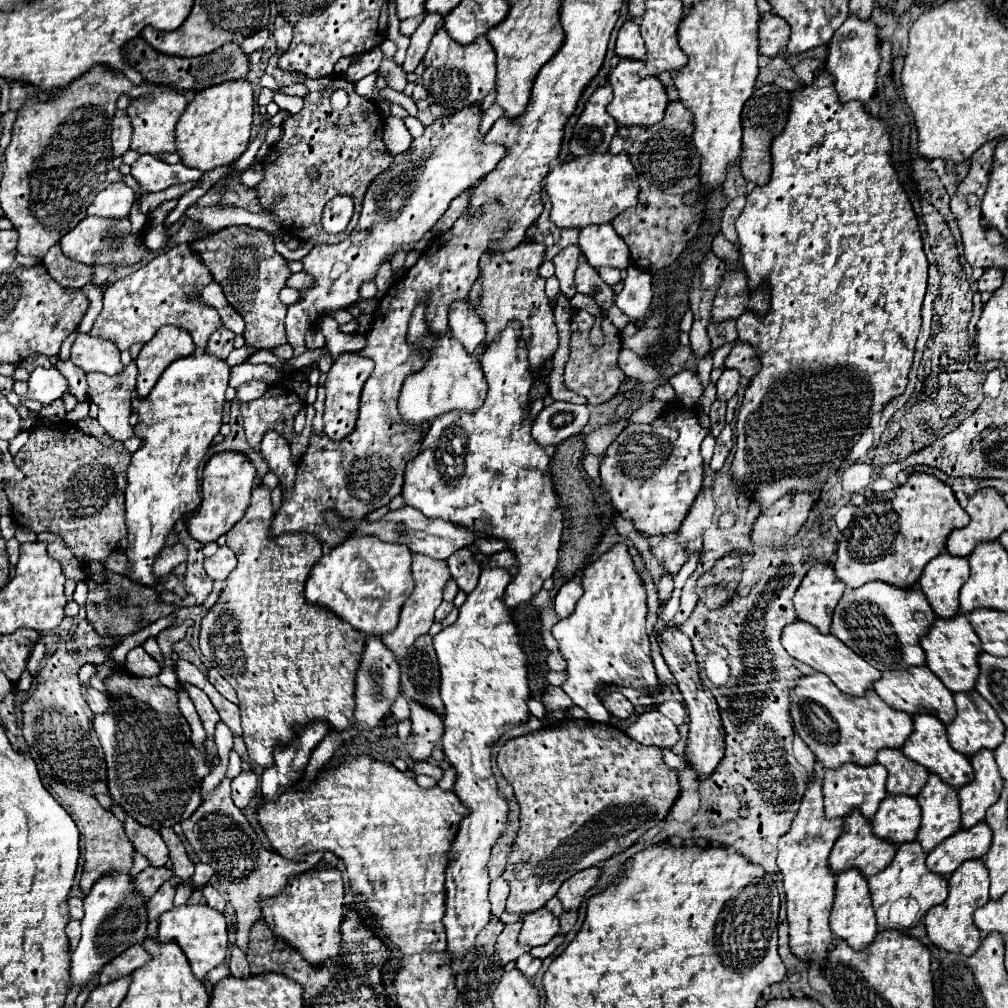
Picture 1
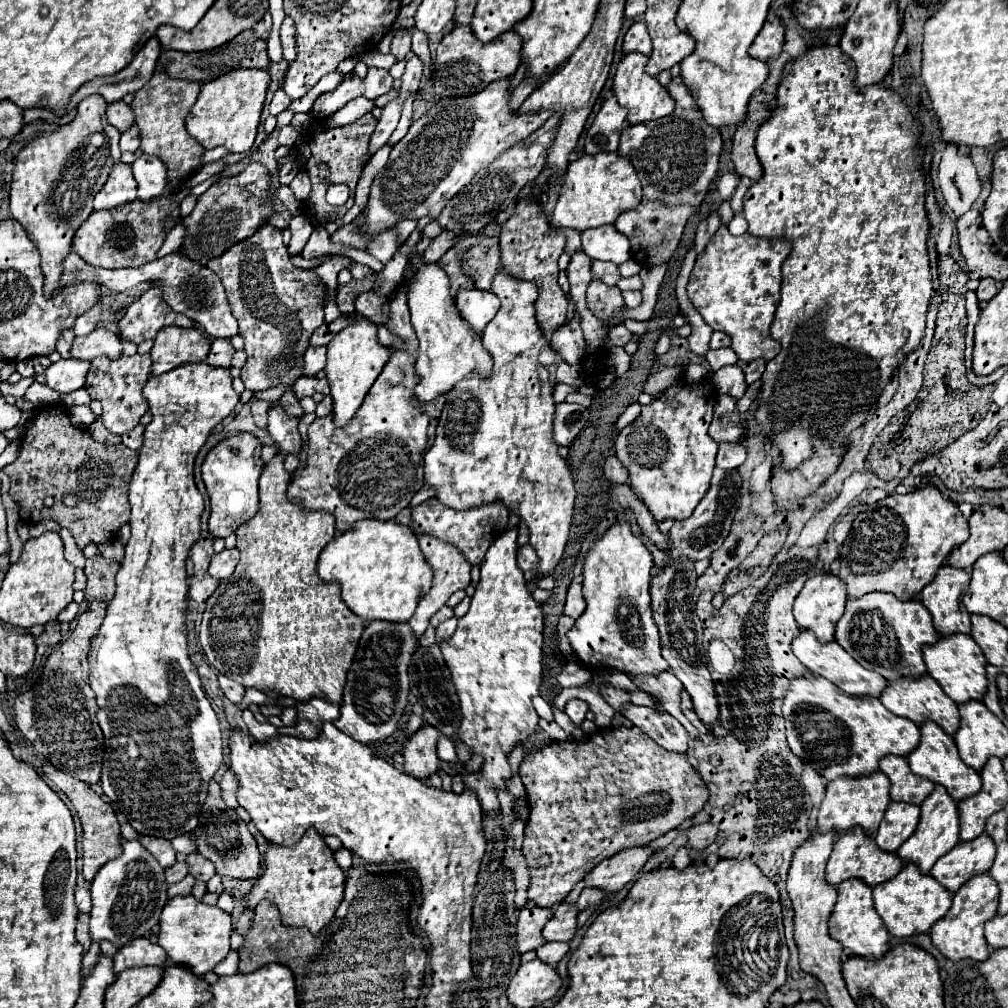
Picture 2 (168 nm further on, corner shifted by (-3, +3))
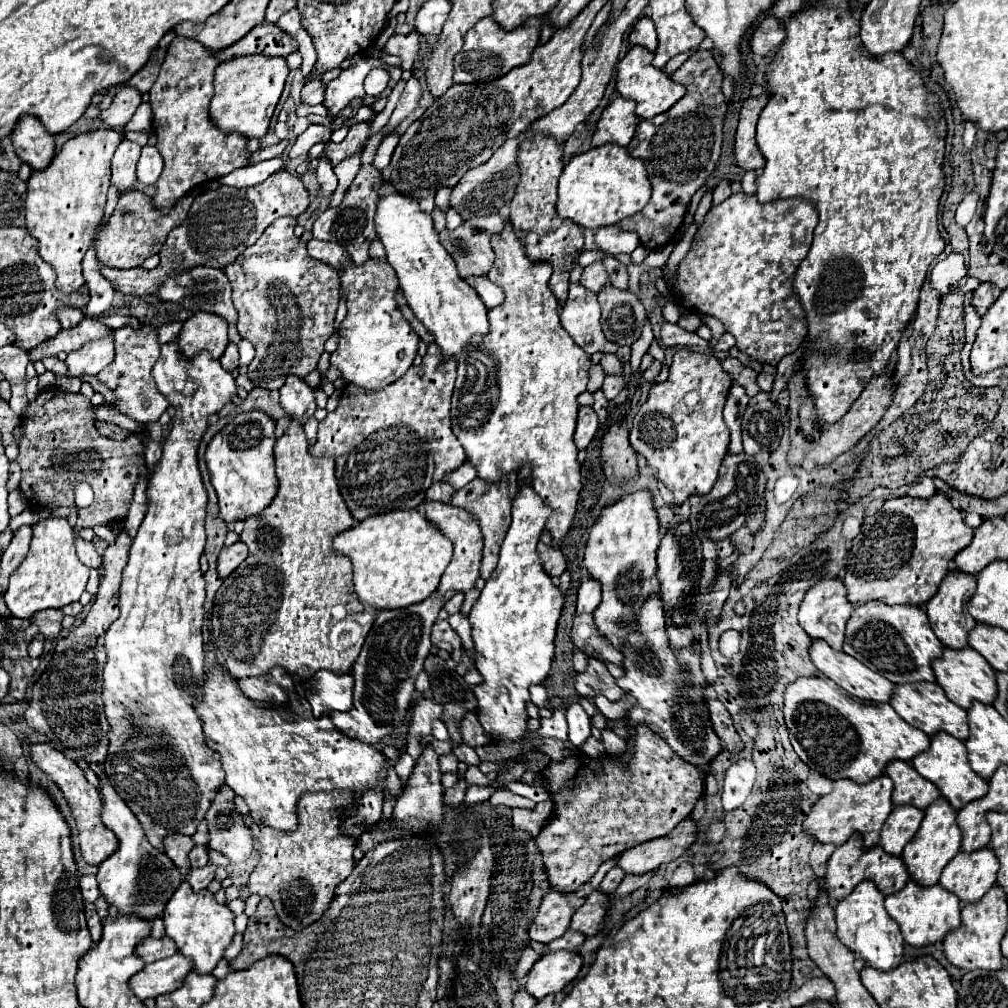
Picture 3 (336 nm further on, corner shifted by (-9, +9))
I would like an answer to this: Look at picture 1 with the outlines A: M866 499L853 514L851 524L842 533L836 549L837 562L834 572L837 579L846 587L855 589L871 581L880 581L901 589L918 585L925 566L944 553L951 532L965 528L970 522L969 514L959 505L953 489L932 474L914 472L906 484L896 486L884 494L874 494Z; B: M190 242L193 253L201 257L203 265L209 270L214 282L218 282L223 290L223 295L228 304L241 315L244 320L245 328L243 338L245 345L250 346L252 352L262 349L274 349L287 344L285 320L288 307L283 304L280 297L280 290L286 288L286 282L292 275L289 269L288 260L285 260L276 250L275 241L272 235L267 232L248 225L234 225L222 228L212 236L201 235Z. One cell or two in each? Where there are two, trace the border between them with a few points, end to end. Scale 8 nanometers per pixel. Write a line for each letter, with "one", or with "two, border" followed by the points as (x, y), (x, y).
A: one
B: one

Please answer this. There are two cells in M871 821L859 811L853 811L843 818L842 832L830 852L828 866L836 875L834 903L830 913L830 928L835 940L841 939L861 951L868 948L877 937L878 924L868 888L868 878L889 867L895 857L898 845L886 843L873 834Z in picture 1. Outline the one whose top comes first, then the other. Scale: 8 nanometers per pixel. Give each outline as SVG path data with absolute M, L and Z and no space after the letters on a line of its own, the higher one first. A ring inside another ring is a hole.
M853 811L843 818L841 835L835 841L828 859L828 866L833 875L846 872L846 870L857 869L863 877L868 879L889 867L895 857L898 845L877 839L872 833L871 821L865 819L859 811Z
M857 869L846 870L846 872L836 875L834 903L830 913L830 928L835 940L845 941L854 951L868 948L877 937L878 924L872 906L868 879L863 877Z

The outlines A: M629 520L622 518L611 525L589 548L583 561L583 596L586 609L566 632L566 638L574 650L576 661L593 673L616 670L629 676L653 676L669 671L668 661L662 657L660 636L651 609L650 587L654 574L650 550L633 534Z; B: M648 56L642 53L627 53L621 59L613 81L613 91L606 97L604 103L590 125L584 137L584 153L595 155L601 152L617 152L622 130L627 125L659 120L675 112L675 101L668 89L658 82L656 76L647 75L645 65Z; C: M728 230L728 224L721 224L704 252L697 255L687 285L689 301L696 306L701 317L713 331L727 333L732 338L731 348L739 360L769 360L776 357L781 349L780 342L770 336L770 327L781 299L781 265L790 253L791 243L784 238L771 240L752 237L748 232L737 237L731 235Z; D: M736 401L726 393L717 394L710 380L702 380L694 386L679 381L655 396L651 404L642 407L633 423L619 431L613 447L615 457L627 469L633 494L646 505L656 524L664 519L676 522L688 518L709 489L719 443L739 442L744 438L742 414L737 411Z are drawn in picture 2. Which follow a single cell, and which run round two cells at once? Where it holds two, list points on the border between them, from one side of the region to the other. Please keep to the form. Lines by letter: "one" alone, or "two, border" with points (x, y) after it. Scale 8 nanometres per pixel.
A: one
B: two, border (611, 94), (627, 111), (626, 122), (628, 124)
C: one
D: two, border (717, 394), (713, 404), (712, 418), (708, 425), (708, 433), (718, 443)

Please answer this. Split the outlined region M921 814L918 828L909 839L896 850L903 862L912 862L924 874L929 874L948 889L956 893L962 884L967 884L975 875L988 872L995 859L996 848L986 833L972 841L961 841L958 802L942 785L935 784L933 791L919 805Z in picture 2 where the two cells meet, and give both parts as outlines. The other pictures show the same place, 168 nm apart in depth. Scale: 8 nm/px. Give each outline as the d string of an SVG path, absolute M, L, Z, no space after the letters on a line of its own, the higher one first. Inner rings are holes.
M935 784L933 791L919 805L921 814L918 828L909 839L896 850L896 855L903 862L912 862L920 868L924 874L930 874L930 870L939 857L943 857L955 847L960 839L960 818L958 802L950 796L942 785Z
M981 833L972 841L960 841L946 855L939 857L929 875L954 894L975 875L988 872L995 853L992 838Z

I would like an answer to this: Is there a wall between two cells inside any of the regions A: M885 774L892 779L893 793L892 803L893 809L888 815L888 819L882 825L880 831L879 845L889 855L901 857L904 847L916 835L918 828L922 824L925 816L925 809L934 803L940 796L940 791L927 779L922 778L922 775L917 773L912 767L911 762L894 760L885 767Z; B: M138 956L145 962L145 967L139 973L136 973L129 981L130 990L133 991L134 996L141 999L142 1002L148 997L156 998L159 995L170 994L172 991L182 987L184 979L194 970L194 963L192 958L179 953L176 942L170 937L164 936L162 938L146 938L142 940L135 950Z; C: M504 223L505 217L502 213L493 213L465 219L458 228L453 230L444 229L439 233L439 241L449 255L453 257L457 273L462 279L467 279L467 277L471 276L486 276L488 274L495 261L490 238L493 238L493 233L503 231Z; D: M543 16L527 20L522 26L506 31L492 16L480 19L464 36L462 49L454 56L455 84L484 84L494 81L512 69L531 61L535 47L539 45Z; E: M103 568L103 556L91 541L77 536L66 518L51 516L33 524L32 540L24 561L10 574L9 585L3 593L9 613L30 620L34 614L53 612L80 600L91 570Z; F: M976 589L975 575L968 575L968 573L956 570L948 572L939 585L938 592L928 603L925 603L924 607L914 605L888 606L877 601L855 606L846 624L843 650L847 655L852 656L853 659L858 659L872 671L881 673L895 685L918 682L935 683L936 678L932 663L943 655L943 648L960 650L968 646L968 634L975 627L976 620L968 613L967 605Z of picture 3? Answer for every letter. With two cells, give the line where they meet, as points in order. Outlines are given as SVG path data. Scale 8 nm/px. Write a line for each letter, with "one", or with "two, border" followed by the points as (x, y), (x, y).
A: two, border (893, 806), (911, 804), (924, 810)
B: two, border (178, 953), (176, 952), (170, 956), (145, 964)
C: one
D: one
E: two, border (77, 536), (74, 539), (76, 556), (90, 570)
F: two, border (924, 607), (929, 626), (943, 647)

